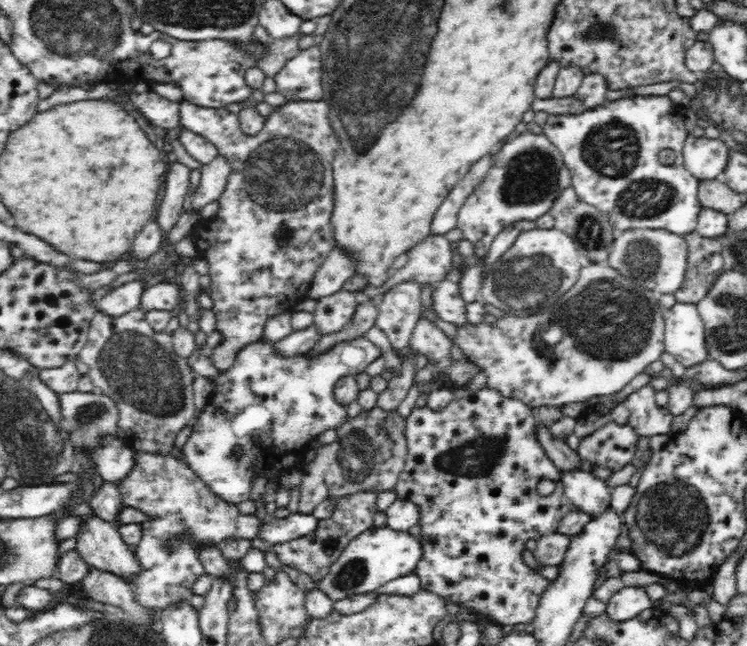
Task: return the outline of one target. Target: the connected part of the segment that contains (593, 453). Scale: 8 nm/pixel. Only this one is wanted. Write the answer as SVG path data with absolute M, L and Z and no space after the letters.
M606 423L580 442L577 454L593 465L618 472L632 462L638 437L627 424Z

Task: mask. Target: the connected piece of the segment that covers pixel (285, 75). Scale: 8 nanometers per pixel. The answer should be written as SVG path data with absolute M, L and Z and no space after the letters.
M319 44L301 47L298 54L274 76L277 90L289 99L322 99Z

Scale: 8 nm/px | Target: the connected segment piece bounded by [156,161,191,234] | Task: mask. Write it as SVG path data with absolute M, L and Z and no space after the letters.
M179 161L169 166L164 185L164 196L160 200L158 216L156 216L163 234L168 234L172 230L172 226L178 222L182 214L184 198L191 185L190 174L191 170Z

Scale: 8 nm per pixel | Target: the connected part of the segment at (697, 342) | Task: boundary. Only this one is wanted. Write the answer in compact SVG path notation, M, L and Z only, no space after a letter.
M677 302L663 311L665 352L686 369L709 359L705 326L696 304Z

